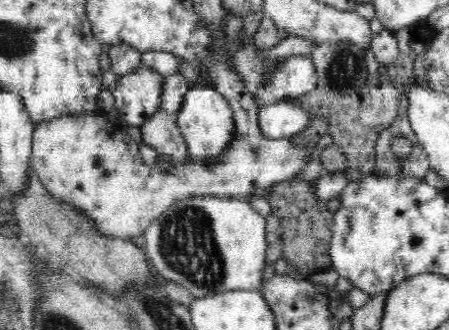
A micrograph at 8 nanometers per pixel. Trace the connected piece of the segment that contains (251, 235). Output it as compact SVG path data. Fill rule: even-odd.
M195 196L179 200L143 231L144 249L151 266L161 281L173 281L189 291L195 298L216 295L224 291L261 290L262 277L266 269L266 220L250 206L246 198L226 198L218 196Z

